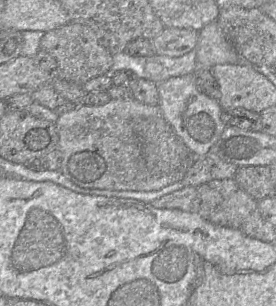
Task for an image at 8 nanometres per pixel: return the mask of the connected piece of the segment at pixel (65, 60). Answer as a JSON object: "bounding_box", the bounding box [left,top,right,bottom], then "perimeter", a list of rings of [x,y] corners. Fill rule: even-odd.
{"bounding_box":[40,23,113,85],"perimeter":[[[69,23],[45,32],[40,40],[40,49],[48,52],[57,61],[58,77],[78,85],[88,80],[111,74],[113,55],[98,41],[95,32],[80,23]]]}

